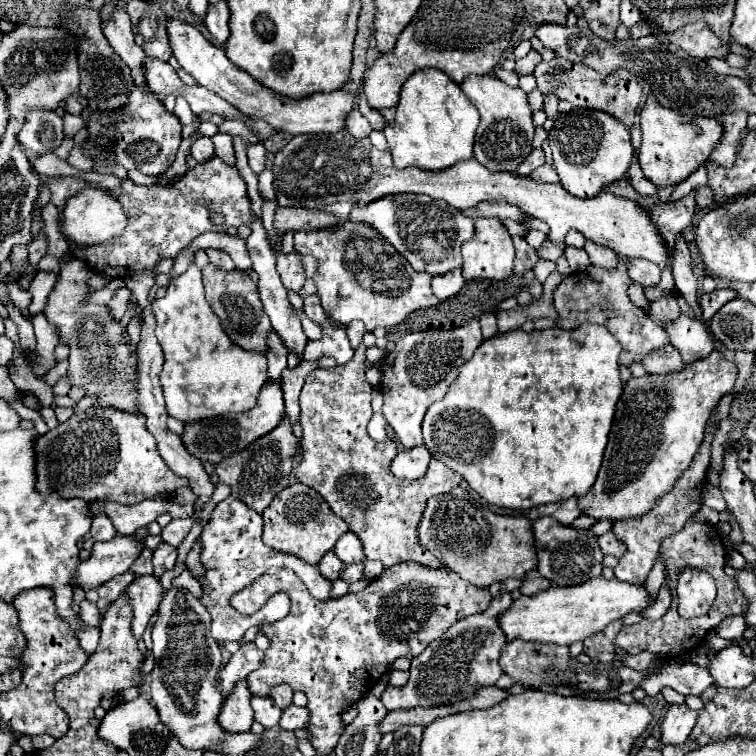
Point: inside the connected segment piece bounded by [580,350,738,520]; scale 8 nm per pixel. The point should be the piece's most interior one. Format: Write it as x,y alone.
660,420

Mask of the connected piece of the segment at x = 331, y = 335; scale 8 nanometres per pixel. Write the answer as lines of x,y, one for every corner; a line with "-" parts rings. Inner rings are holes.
326,318
322,324
322,338
320,340
310,340
304,350
304,360
318,360
322,356
334,356
338,364
346,364
354,356
354,348
348,342
346,336
346,326
340,324
338,320

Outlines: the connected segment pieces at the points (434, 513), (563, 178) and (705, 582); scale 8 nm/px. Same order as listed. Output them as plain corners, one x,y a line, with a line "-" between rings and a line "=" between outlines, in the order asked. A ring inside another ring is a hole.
460,486
444,496
428,500
424,518
418,526
418,540
446,568
478,588
488,588
506,578
522,580
530,570
536,570
536,548
530,520
524,516
494,514
484,504
472,500
=
574,108
568,114
560,114
548,134
548,144
552,148
554,168
560,176
560,184
580,198
596,196
596,192
626,176
628,164
634,156
626,126
600,110
=
700,570
680,572
676,591
679,601
678,613
684,618
704,616
716,598
714,580

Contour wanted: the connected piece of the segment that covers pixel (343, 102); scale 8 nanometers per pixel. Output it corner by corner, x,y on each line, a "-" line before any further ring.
168,20
168,38
170,38
170,48
180,66
204,88
212,90
220,98
224,98
228,104
238,108
246,116
260,116
262,120
268,120
278,132
284,132
286,136
298,136
298,134
336,134
346,128
346,118
356,106
356,96
344,90
336,92
320,92
312,94
300,100
292,100
286,96
276,94
274,90
262,86
258,80
254,80
248,72
232,64
222,46
212,44
210,40
204,38
204,34
194,28
188,22
180,20

